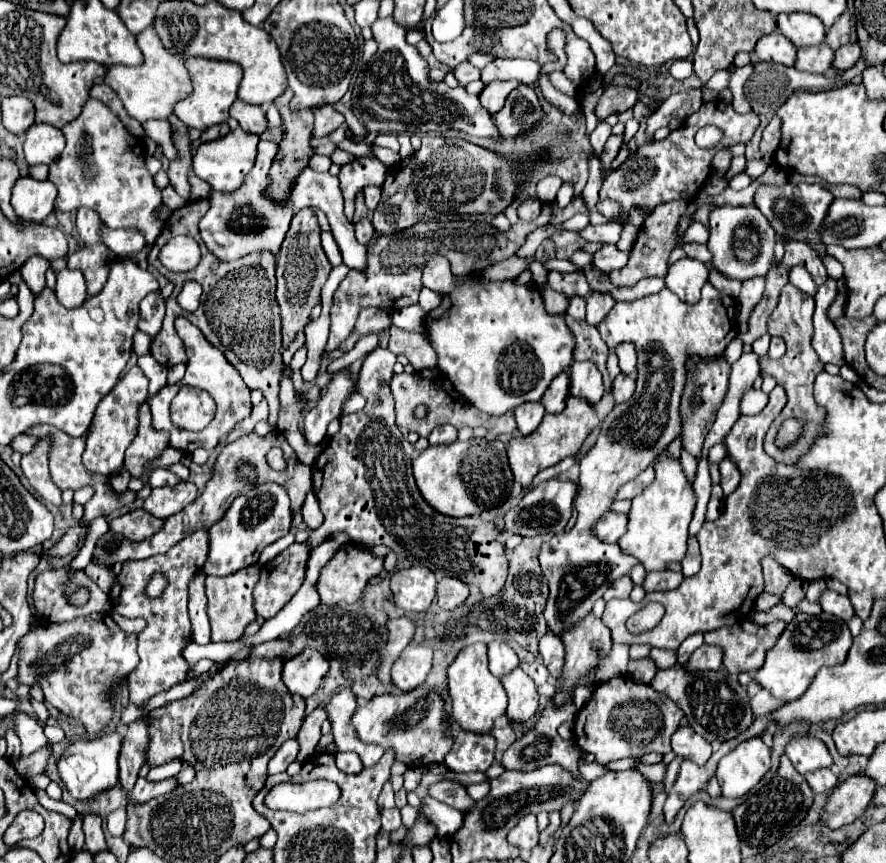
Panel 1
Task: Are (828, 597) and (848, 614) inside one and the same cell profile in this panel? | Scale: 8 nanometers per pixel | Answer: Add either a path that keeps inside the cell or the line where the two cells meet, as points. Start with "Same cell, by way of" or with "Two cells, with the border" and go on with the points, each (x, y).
Same cell, by way of (834, 606)

